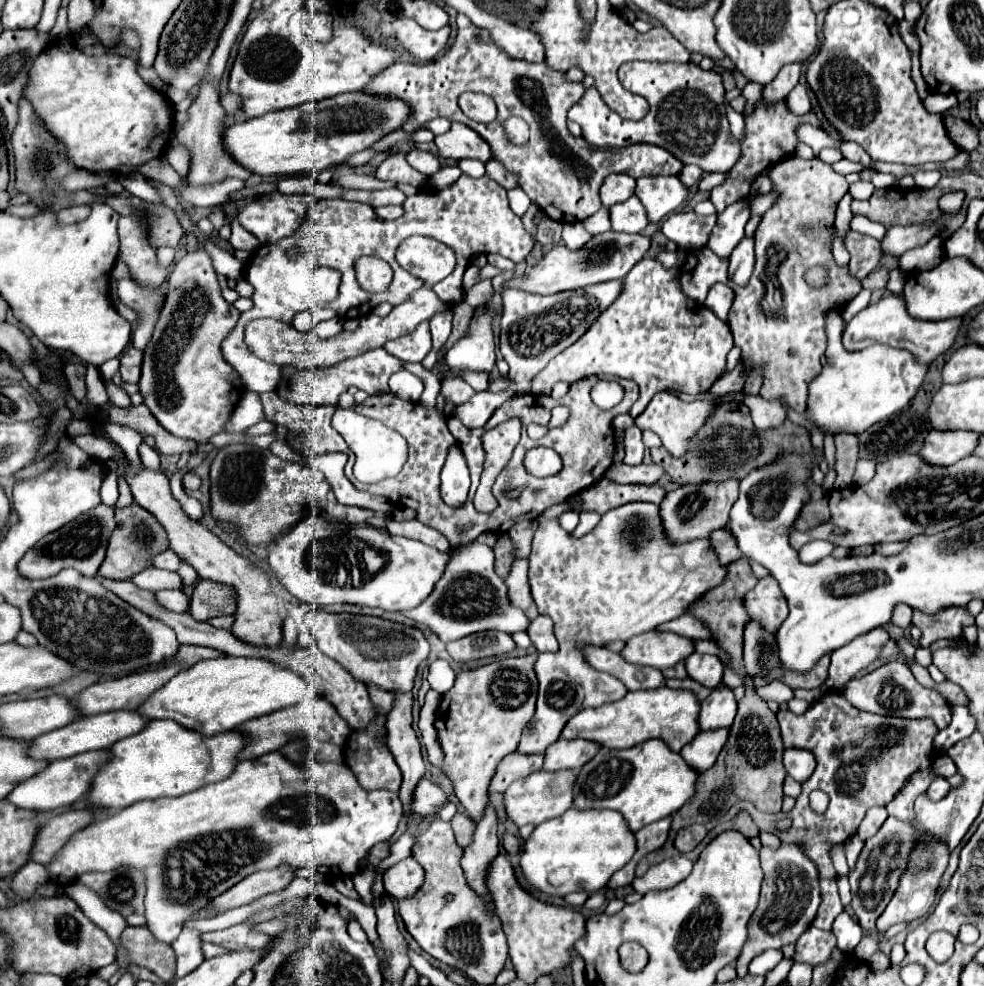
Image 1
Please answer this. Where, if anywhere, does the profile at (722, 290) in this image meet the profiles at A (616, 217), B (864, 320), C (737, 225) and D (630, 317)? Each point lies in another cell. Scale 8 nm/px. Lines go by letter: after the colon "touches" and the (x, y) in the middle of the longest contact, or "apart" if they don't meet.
A: apart
B: apart
C: apart
D: touches (715, 314)

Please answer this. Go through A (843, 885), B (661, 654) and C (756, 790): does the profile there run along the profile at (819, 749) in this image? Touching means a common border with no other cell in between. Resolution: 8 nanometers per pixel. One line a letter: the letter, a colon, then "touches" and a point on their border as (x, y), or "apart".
A: touches (838, 893)
B: apart
C: touches (779, 731)

